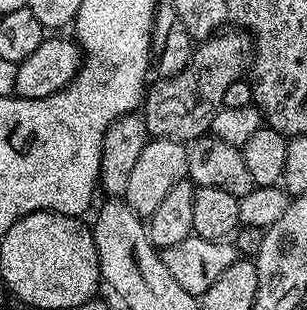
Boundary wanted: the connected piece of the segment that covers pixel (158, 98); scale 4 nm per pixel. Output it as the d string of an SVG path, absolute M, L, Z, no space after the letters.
M219 31L199 45L202 46L191 52L176 76L155 80L155 85L153 82L147 88L140 116L146 120L146 131L151 138L167 137L189 143L207 136L216 111L222 108L224 91L243 76L248 65L248 41L241 32Z

